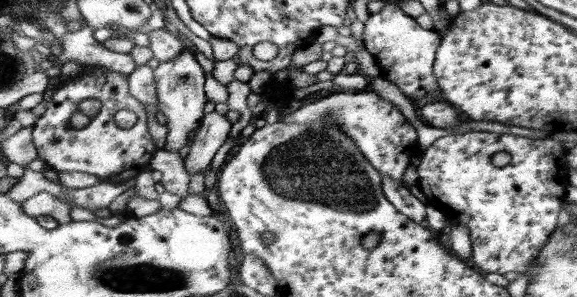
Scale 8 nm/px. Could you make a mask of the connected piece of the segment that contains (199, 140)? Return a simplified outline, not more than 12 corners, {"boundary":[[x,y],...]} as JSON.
{"boundary":[[215,110],[203,116],[184,159],[204,172],[231,125]]}

